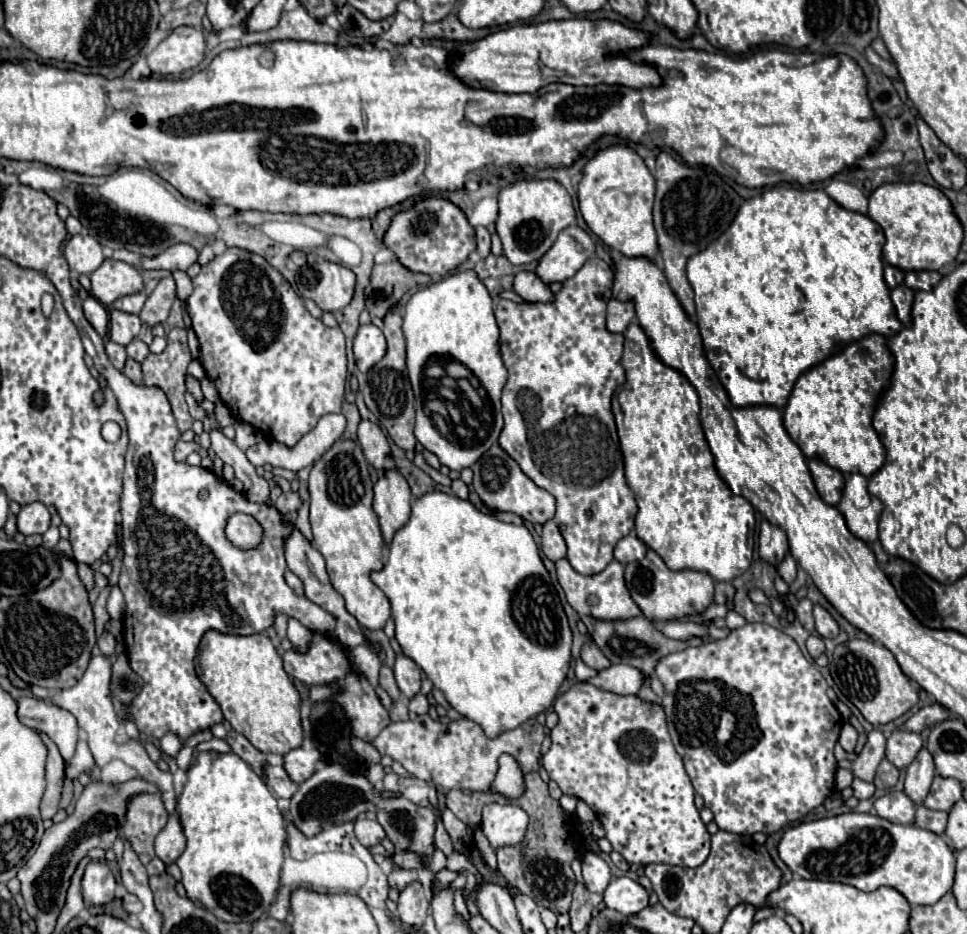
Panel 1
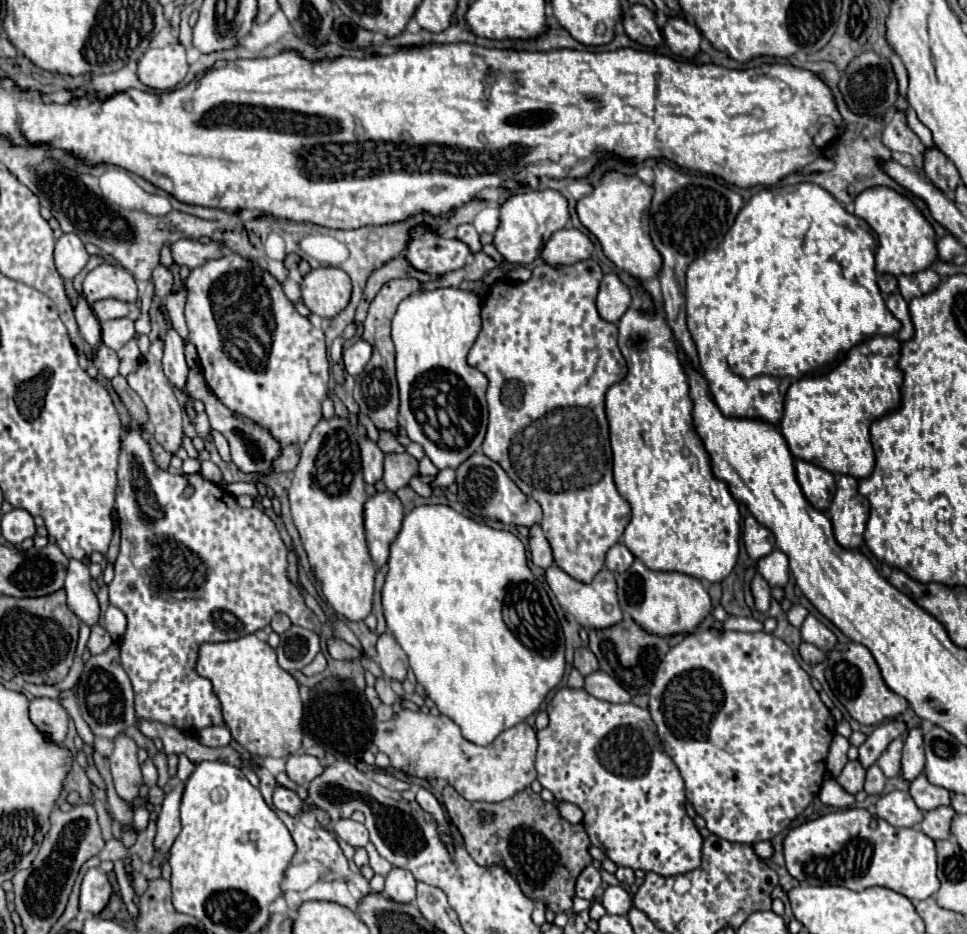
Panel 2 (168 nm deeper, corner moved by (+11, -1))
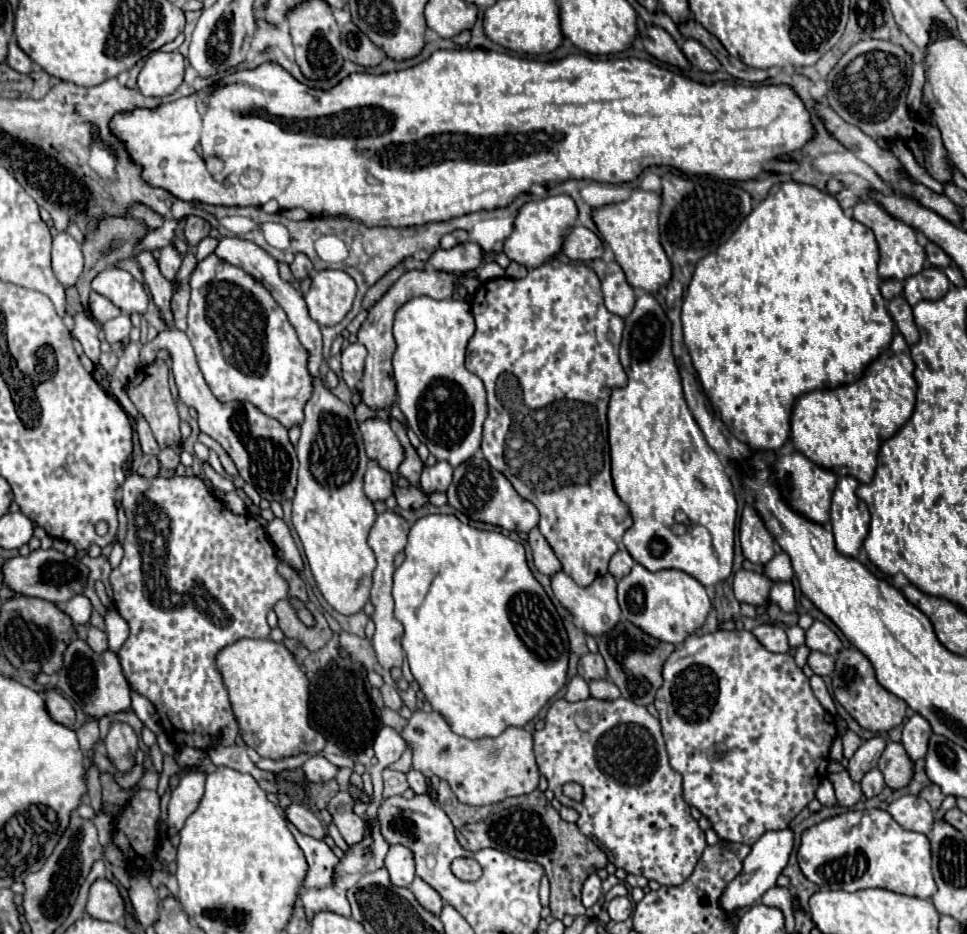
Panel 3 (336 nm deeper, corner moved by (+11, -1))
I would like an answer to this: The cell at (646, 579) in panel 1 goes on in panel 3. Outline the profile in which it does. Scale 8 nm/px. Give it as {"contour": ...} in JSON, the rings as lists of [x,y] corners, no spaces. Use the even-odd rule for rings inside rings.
{"contour":[[[636,564],[630,574],[618,582],[618,602],[622,616],[628,622],[670,644],[682,644],[690,634],[694,634],[704,624],[712,608],[706,588],[690,574],[682,570],[650,572],[640,564]]]}

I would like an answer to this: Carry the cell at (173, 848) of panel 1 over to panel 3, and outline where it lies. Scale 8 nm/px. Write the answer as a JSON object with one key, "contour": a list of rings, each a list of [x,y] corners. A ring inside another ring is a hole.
{"contour":[[[190,772],[180,778],[168,804],[168,828],[170,828],[168,834],[170,836],[180,832],[180,828],[184,826],[184,820],[196,810],[196,804],[200,804],[206,776],[208,774],[204,772]]]}

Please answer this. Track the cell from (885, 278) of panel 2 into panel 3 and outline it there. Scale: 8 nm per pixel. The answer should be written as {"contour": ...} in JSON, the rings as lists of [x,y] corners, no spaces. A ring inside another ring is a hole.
{"contour":[[[884,280],[880,284],[880,292],[882,292],[882,296],[886,300],[892,300],[894,296],[900,296],[904,292],[904,282],[900,282],[900,280]]]}

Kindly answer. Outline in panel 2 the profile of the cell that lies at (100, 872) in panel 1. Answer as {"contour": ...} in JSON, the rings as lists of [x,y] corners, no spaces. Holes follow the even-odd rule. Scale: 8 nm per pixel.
{"contour":[[[90,868],[80,886],[80,910],[88,914],[100,914],[112,894],[112,886],[104,872]]]}

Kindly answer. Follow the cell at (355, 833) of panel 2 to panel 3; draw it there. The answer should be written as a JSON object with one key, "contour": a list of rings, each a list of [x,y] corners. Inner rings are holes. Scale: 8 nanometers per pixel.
{"contour":[[[340,790],[326,808],[332,816],[332,822],[338,826],[342,838],[348,844],[360,842],[364,834],[364,820],[358,814],[354,814],[352,808],[354,808],[354,798],[346,790]]]}

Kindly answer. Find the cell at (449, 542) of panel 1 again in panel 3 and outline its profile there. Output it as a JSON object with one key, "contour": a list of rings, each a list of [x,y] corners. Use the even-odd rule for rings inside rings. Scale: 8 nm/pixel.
{"contour":[[[430,514],[430,516],[420,518],[410,528],[408,544],[406,544],[404,552],[406,552],[406,558],[400,564],[400,568],[396,568],[396,572],[394,572],[394,588],[392,588],[394,616],[404,626],[402,648],[406,652],[410,670],[412,670],[414,678],[418,680],[420,690],[424,692],[430,706],[436,712],[440,712],[444,716],[444,720],[448,720],[450,728],[458,736],[464,736],[464,738],[500,736],[504,732],[504,728],[508,728],[508,726],[518,726],[518,728],[526,726],[548,704],[548,700],[552,696],[556,696],[558,690],[566,684],[570,646],[568,646],[568,634],[562,626],[562,620],[560,620],[552,600],[548,598],[548,594],[544,592],[544,588],[540,586],[540,582],[532,576],[532,572],[528,568],[524,546],[520,542],[504,536],[502,532],[484,532],[484,530],[476,530],[468,524],[462,524],[456,516]]]}

